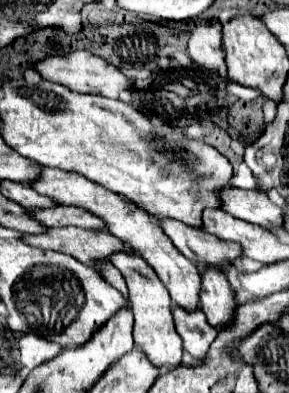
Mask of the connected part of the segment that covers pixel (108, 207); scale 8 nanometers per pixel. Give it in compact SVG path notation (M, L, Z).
M40 166L40 176L30 182L30 188L34 188L38 194L52 198L58 204L74 204L74 206L80 206L80 208L96 214L98 218L102 218L106 222L106 228L110 234L114 234L116 238L120 238L122 242L132 246L138 254L142 254L150 262L150 266L156 270L158 278L164 282L166 290L170 292L172 300L178 306L184 306L186 310L198 308L196 290L200 290L200 272L196 270L196 266L192 262L188 262L188 258L184 258L174 248L170 238L166 238L164 232L154 222L150 222L150 218L144 214L144 210L140 210L136 204L128 202L120 194L106 190L104 186L100 186L96 182L90 182L88 178L84 178L78 172L72 172L72 170L68 172L68 170L50 168L50 166Z

